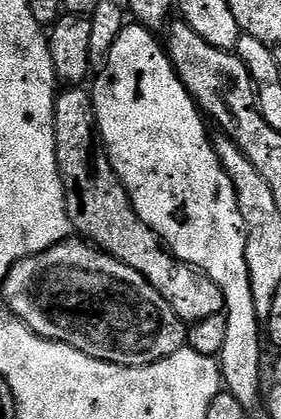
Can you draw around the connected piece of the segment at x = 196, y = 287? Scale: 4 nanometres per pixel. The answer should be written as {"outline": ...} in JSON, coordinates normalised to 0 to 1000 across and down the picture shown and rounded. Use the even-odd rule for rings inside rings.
{"outline":[[[246,208],[206,220],[196,246],[196,360],[203,363],[203,396],[217,411],[217,434],[231,449],[231,492],[246,516],[246,535],[274,547],[292,568],[324,585],[374,597],[409,618],[480,637],[495,656],[509,656],[609,723],[623,752],[662,771],[715,766],[701,778],[676,783],[665,795],[669,831],[708,838],[708,847],[772,852],[794,838],[794,819],[808,819],[808,761],[801,759],[801,706],[794,695],[744,661],[744,654],[683,635],[662,623],[644,623],[616,611],[598,592],[580,589],[580,578],[559,554],[480,504],[459,473],[459,458],[431,442],[416,413],[395,399],[388,368],[359,337],[359,310],[345,303],[345,277],[331,263],[331,224],[302,208]]]}

